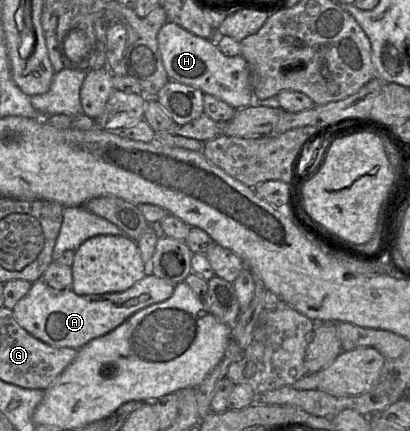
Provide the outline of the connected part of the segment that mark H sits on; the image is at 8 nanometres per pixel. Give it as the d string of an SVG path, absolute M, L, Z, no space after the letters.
M167 22L161 28L157 41L170 80L215 96L234 109L249 107L255 101L249 67L241 55L228 57L211 41L196 36L172 22Z

